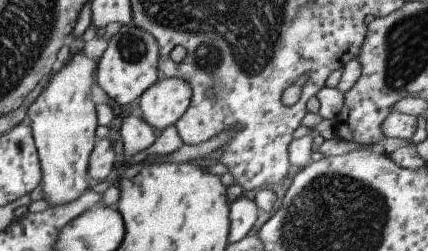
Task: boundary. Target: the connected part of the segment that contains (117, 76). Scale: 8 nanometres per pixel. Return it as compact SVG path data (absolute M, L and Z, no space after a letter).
M133 24L120 25L108 42L107 49L100 57L97 66L96 83L99 84L98 88L102 88L118 106L122 104L125 106L137 100L145 90L151 88L161 78L158 69L159 45L149 32Z

